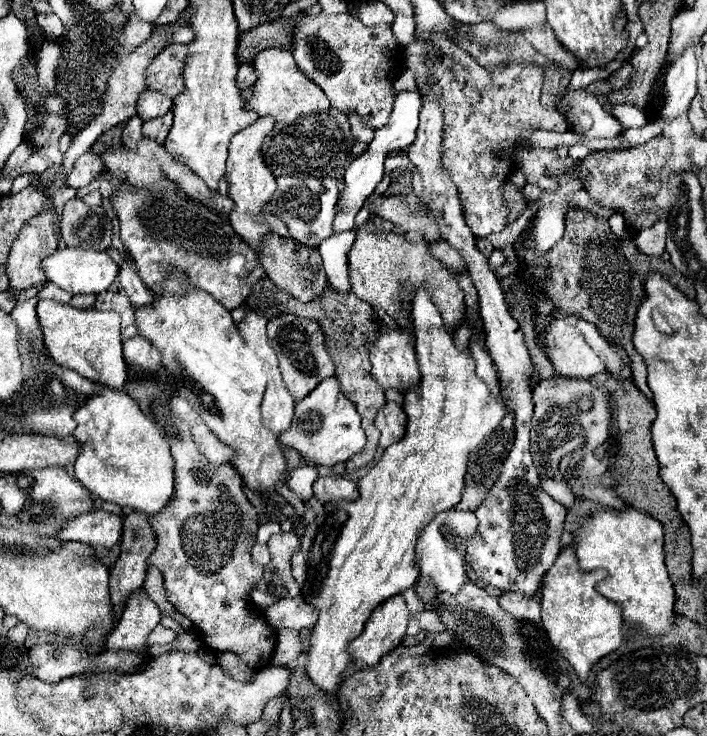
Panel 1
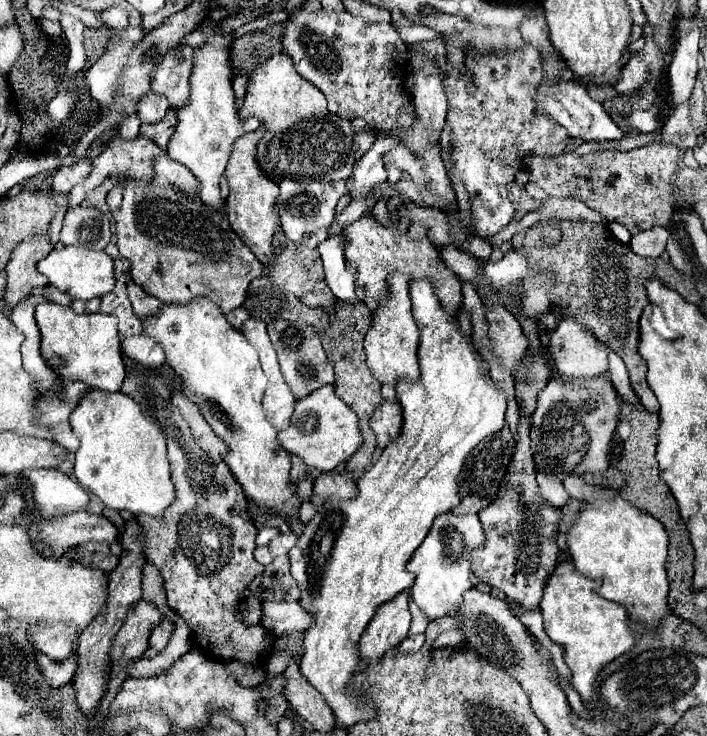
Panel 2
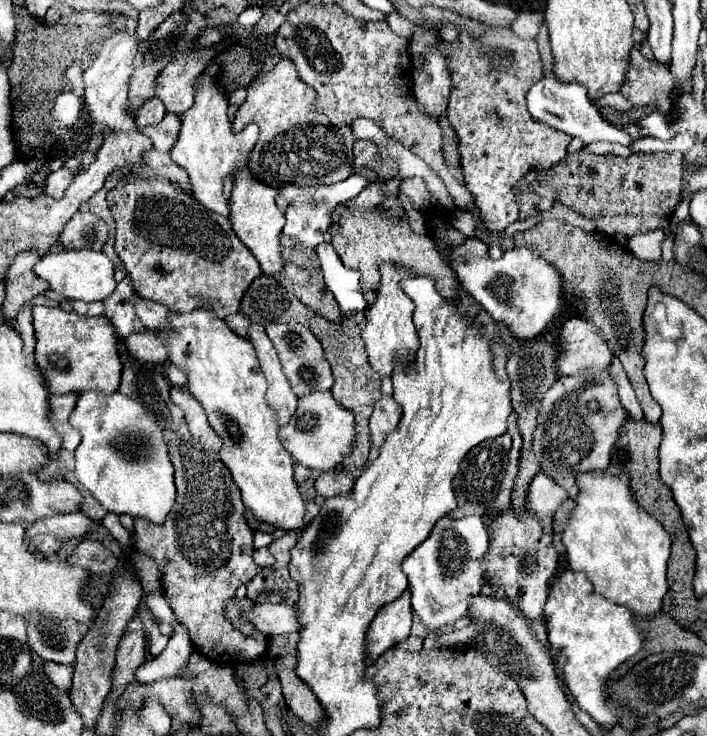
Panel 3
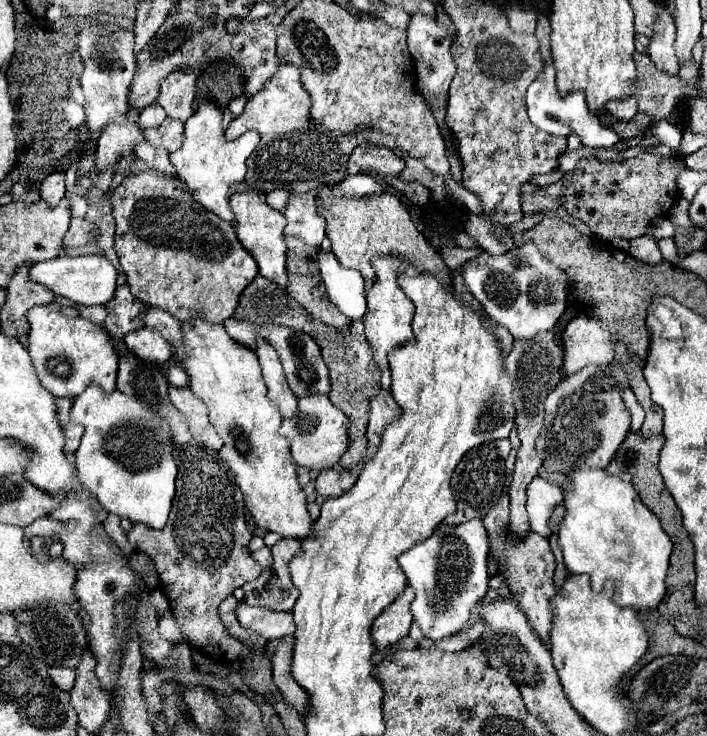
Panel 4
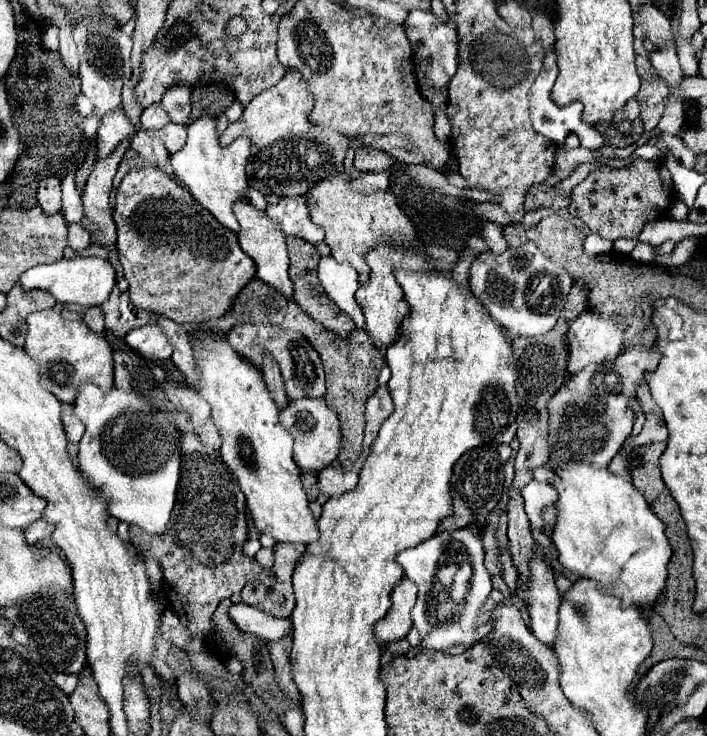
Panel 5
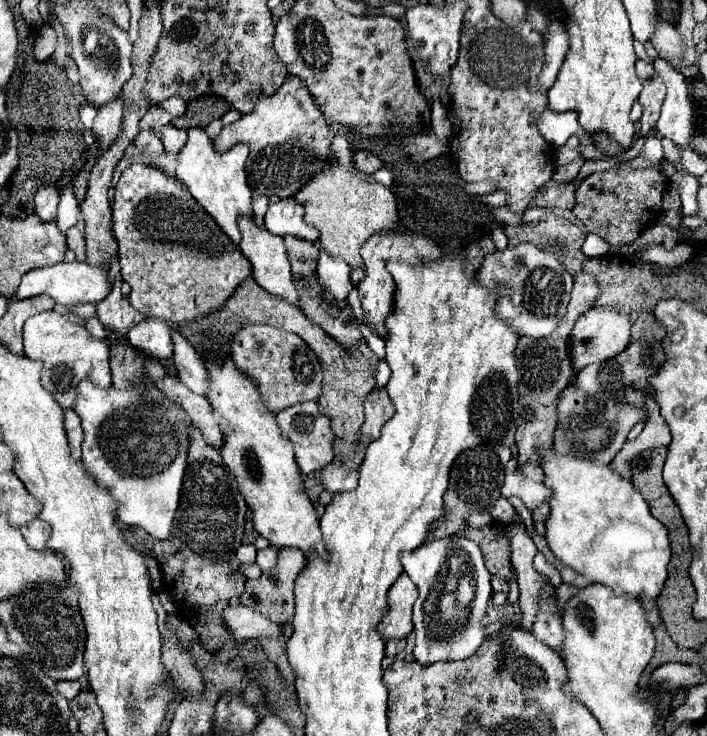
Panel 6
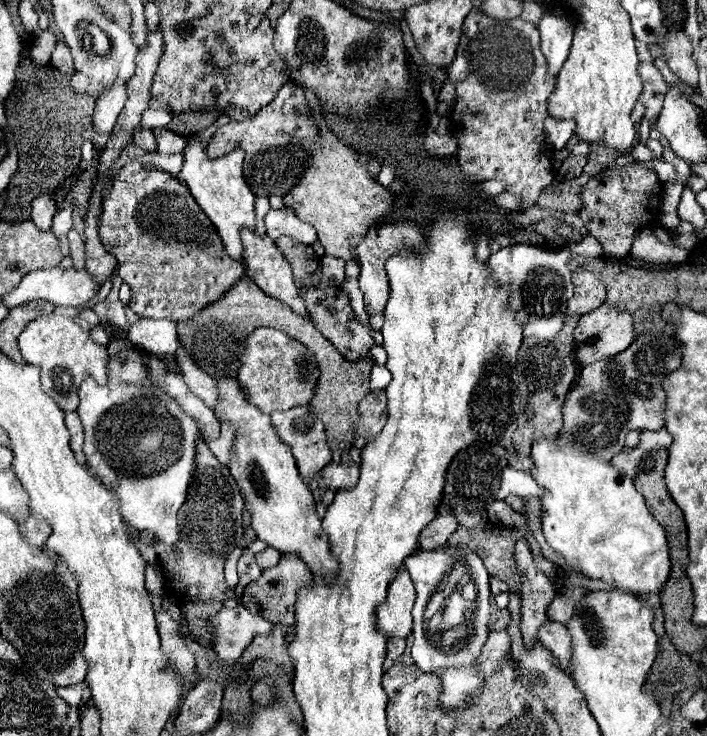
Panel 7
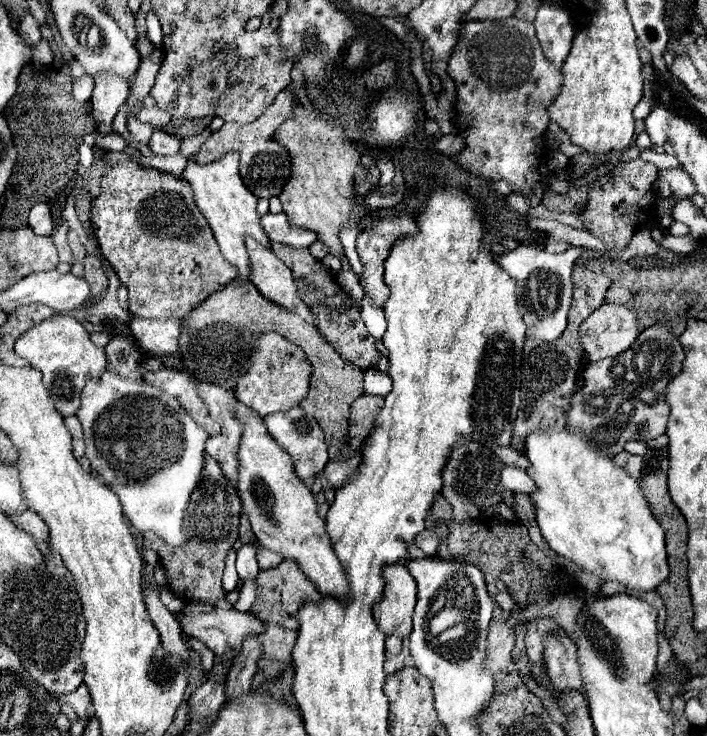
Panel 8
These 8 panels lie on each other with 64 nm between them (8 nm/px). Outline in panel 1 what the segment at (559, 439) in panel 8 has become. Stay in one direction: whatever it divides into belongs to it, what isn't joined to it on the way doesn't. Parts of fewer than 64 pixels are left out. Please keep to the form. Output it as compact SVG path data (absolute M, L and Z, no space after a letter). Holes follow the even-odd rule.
M602 510L584 520L582 528L574 534L576 540L576 554L580 560L580 568L594 570L594 568L606 568L608 576L598 584L598 592L608 598L610 602L618 604L622 608L622 618L630 626L636 626L638 630L646 634L666 634L674 626L674 586L668 578L668 570L664 566L664 530L662 524L638 510Z

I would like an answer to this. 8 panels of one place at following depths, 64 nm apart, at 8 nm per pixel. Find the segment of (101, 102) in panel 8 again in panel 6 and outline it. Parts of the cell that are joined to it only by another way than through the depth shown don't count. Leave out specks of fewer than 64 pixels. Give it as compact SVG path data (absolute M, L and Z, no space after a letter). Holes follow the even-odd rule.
M122 94L106 104L102 110L98 110L96 118L94 118L94 134L98 136L98 144L100 144L100 152L106 152L114 140L122 134Z

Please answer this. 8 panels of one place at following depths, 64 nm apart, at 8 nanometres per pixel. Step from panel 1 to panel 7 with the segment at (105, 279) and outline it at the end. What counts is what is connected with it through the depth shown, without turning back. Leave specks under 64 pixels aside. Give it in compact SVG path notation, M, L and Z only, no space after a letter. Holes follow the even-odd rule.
M54 266L54 268L46 268L46 270L28 272L22 278L22 282L18 284L18 288L12 290L10 294L4 294L2 300L8 308L14 308L14 306L30 302L30 300L48 300L54 306L82 306L88 300L92 300L98 294L98 290L100 290L100 284L92 278L92 274L86 268L76 270L76 268Z

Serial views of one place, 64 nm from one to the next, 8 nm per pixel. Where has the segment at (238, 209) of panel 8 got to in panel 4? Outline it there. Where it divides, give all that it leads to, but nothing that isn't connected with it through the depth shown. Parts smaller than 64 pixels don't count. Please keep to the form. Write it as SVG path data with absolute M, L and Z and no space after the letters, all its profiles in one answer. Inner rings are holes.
M204 98L198 104L198 110L184 122L184 142L174 154L170 154L170 162L176 166L178 176L186 182L196 202L200 202L206 210L222 216L222 220L234 222L234 214L228 206L228 188L230 184L244 182L246 160L258 146L260 134L254 130L242 134L236 140L226 140L226 128L222 126L222 118L224 110L210 98Z

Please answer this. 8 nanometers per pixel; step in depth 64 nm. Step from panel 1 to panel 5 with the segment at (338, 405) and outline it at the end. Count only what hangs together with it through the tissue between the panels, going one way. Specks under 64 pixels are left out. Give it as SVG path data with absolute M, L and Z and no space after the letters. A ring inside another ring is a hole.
M300 398L292 402L288 410L280 412L280 424L294 438L294 462L302 470L318 472L336 460L342 444L340 420L338 420L338 414L326 404L324 398Z

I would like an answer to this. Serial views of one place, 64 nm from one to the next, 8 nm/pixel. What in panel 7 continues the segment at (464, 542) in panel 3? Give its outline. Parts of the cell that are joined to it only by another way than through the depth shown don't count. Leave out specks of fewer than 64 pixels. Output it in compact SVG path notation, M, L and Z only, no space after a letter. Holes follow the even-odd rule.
M440 546L434 550L418 550L404 558L404 568L410 574L414 586L416 586L416 604L412 610L414 616L414 646L412 646L412 658L414 664L424 670L442 670L442 706L444 710L452 710L460 706L464 700L468 700L476 688L482 686L482 678L478 676L474 662L488 638L488 618L490 618L490 576L482 564L482 558L470 550L460 546Z

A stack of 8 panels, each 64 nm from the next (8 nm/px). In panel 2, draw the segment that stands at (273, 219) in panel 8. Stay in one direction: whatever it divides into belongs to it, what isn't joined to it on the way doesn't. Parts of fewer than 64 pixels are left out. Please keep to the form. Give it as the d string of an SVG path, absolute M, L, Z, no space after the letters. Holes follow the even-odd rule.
M280 180L280 196L276 198L276 210L280 214L282 230L284 234L308 248L316 248L322 240L328 238L332 220L334 220L334 208L336 202L348 194L346 180L342 182L294 182L294 180Z

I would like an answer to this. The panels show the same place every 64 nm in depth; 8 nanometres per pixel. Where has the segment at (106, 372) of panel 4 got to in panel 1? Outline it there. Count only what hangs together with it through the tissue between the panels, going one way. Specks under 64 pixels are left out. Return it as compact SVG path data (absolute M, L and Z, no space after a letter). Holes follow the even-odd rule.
M54 300L38 302L38 320L44 330L44 344L50 356L64 368L76 370L88 380L102 382L108 388L122 388L126 382L126 362L122 358L120 314L110 310L80 310Z

